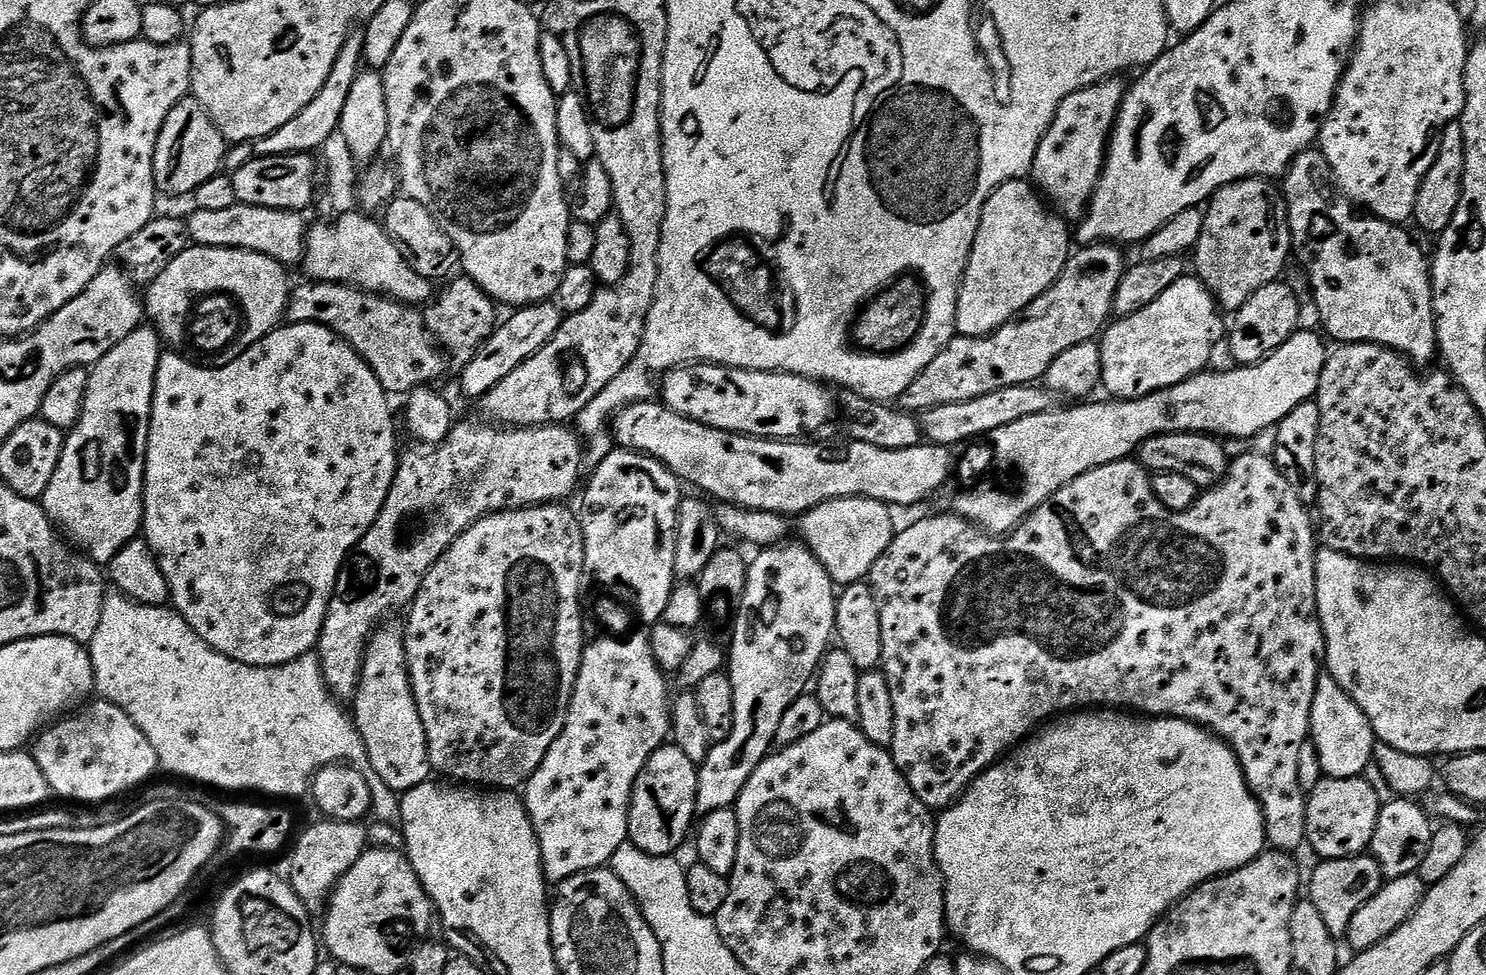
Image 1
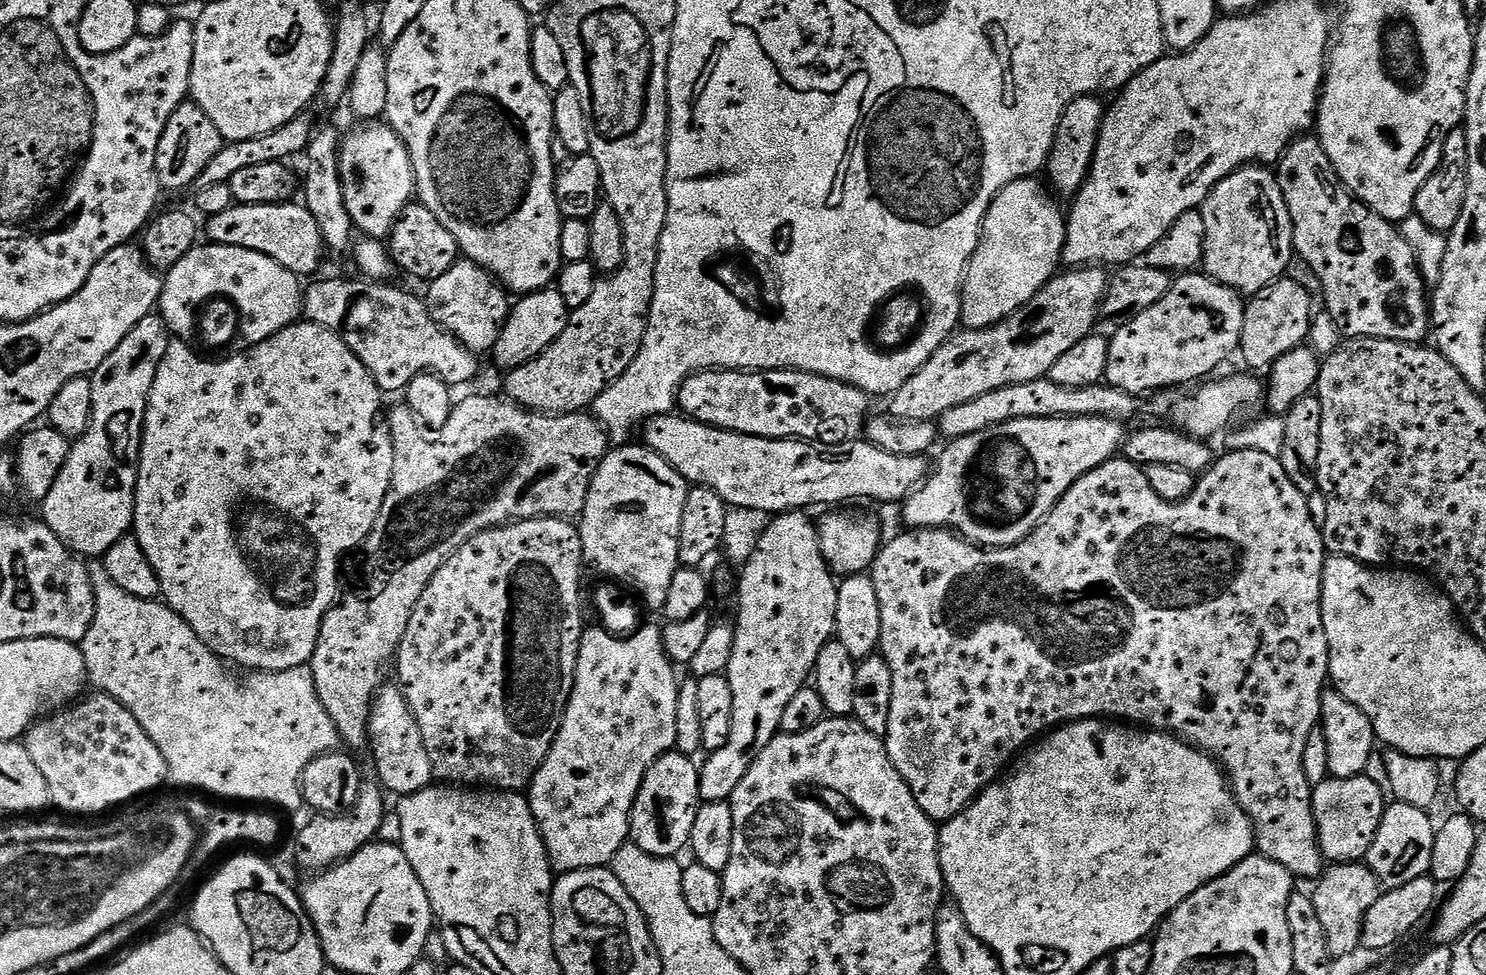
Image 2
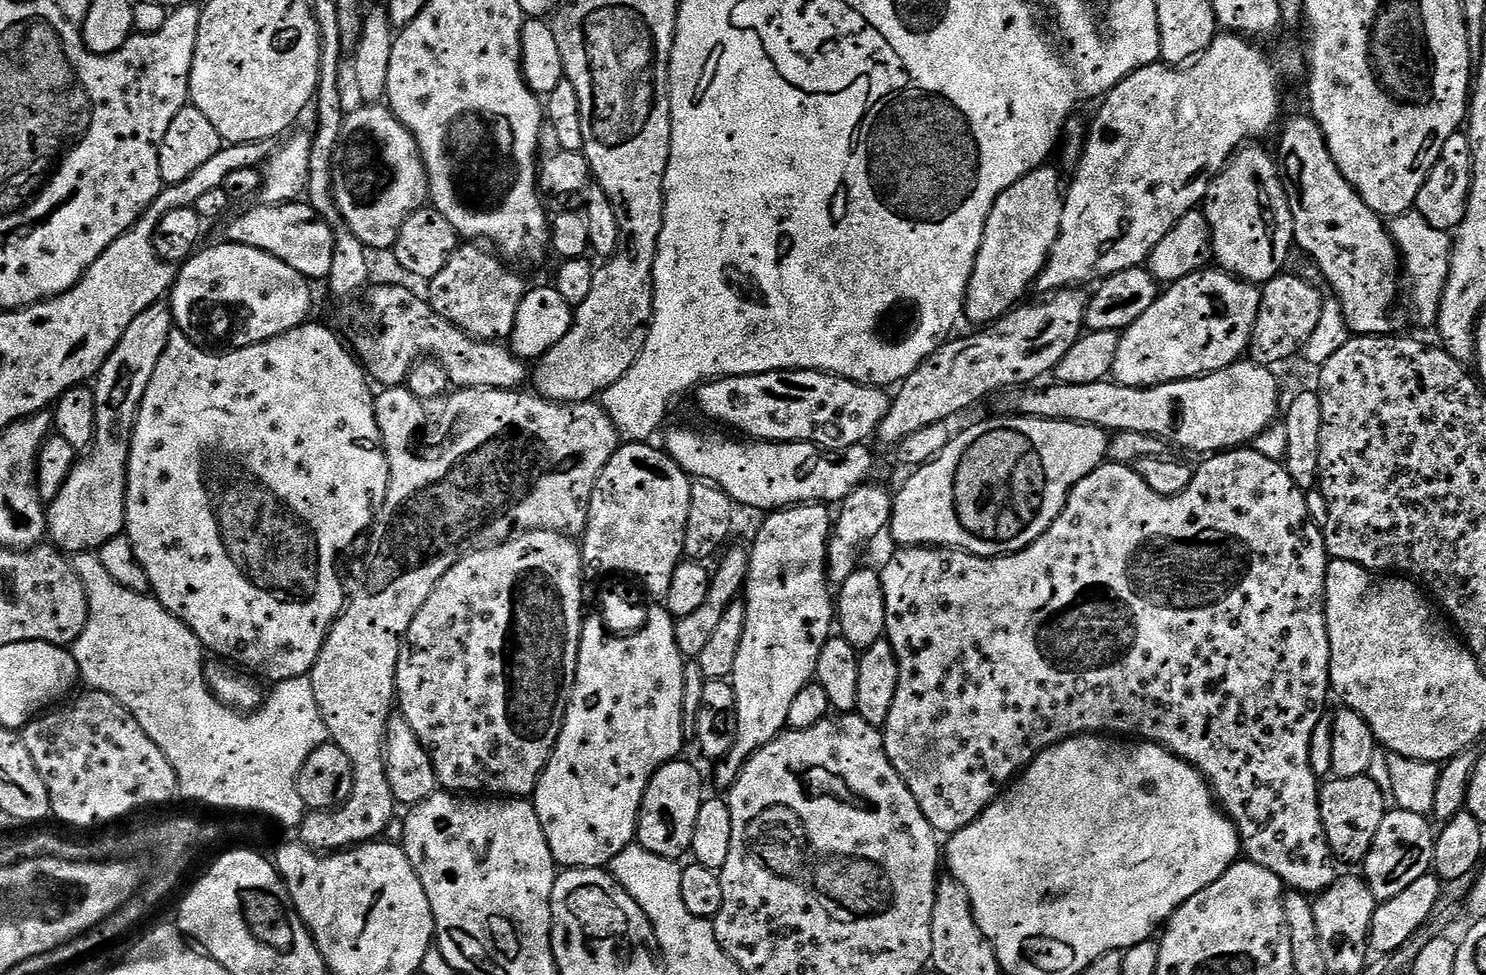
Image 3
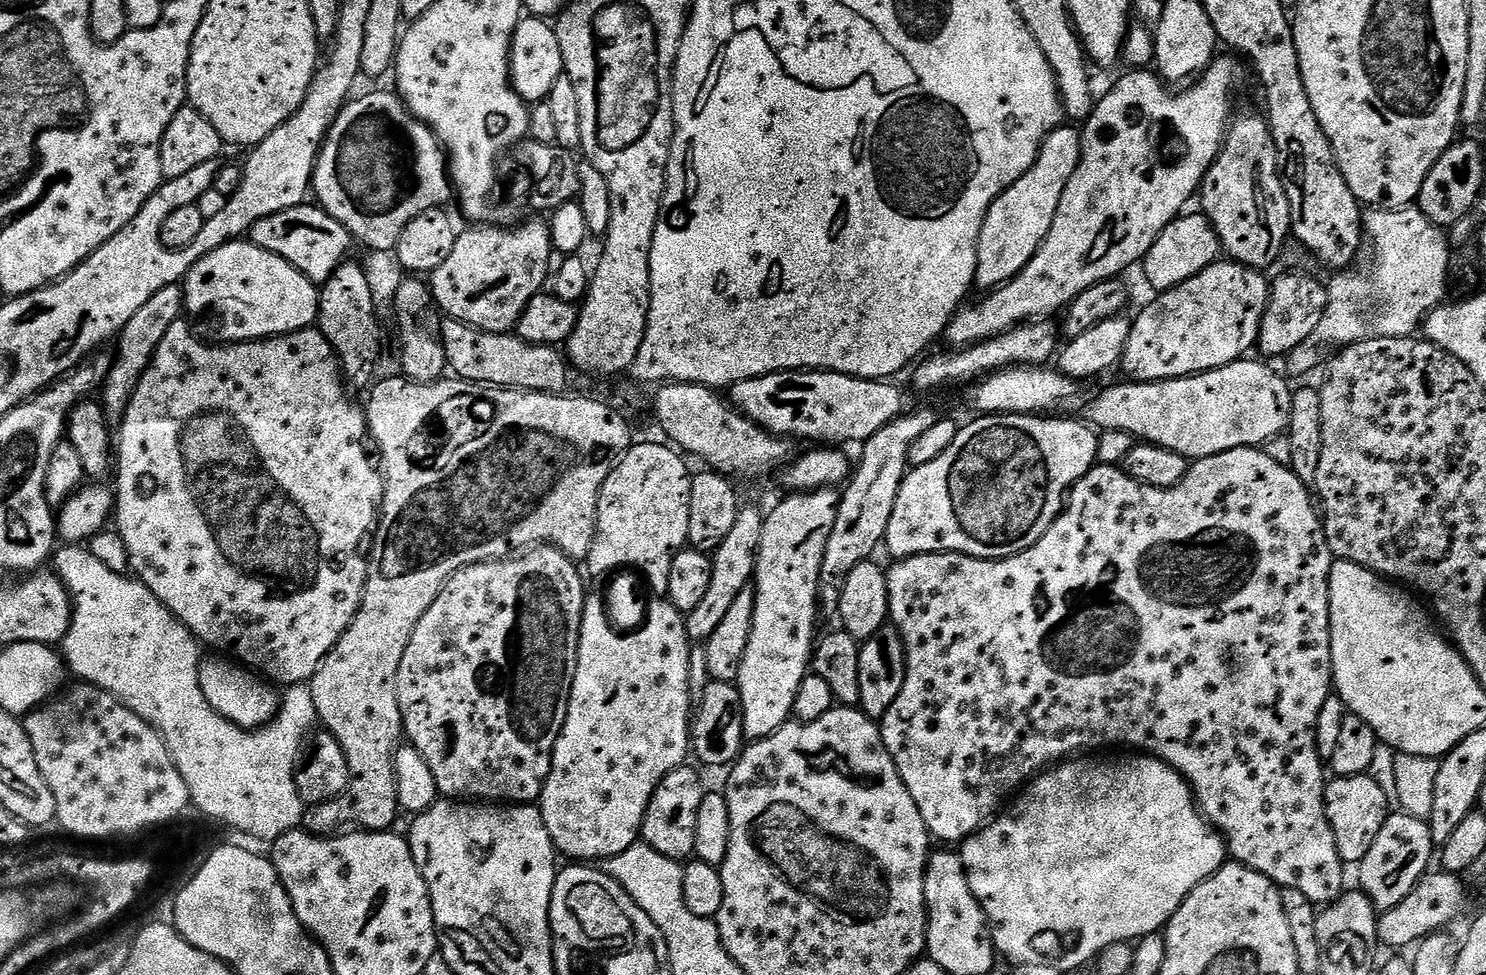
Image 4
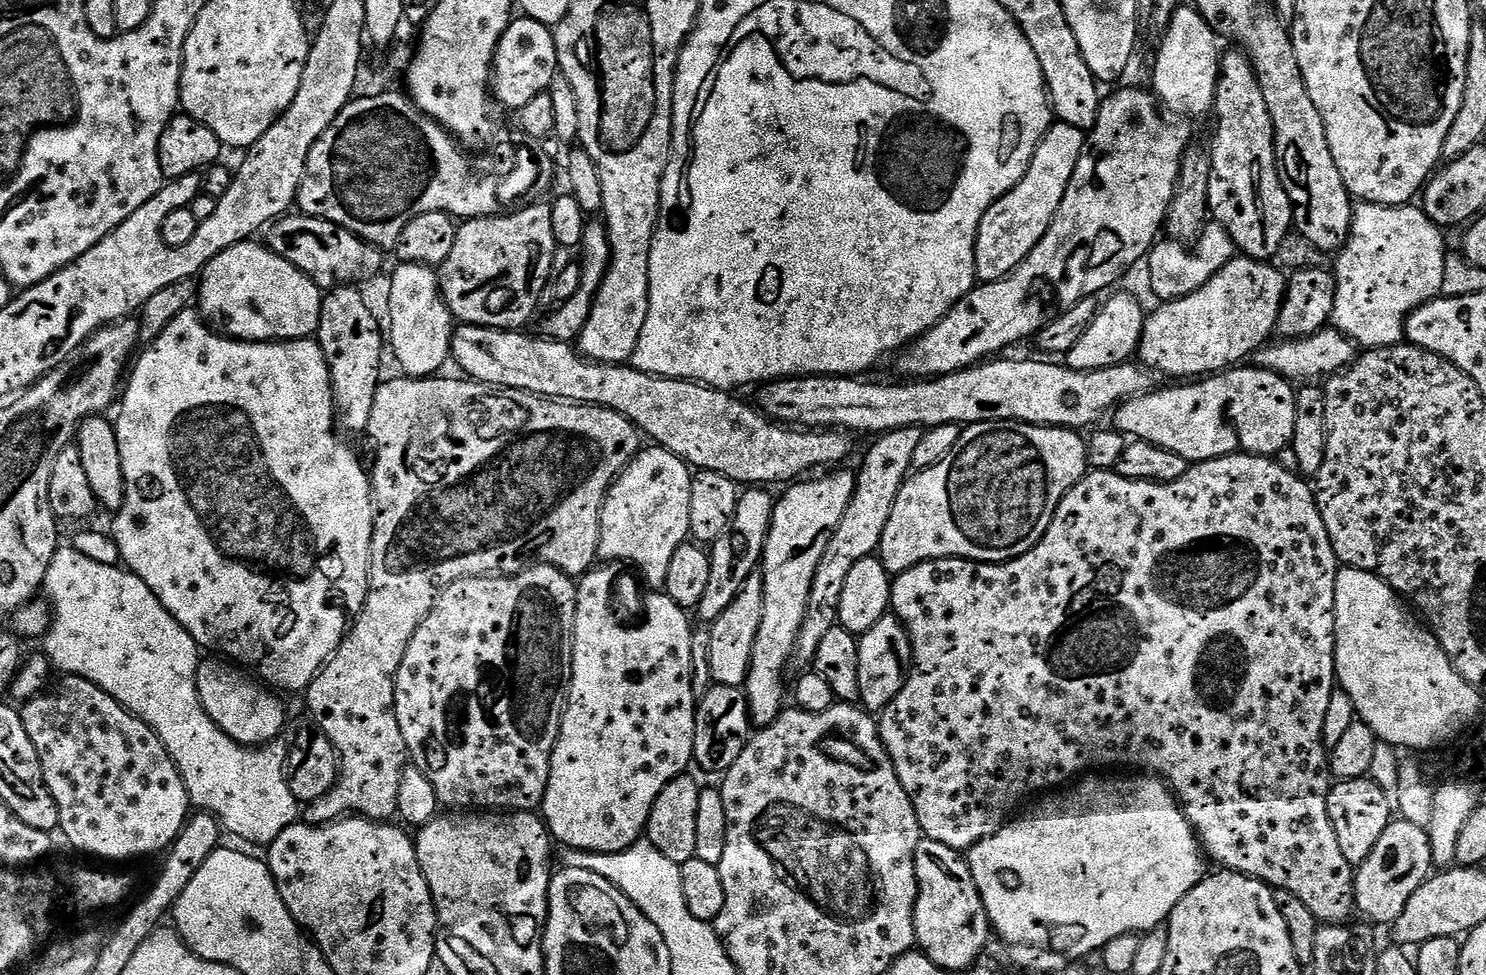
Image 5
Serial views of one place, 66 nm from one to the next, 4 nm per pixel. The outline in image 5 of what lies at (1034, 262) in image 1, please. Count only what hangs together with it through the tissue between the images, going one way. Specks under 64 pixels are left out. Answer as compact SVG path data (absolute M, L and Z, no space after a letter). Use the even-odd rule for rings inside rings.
M1053 123L1038 150L1034 150L1034 158L1022 182L998 198L982 218L976 235L977 281L1000 280L1009 276L1032 253L1034 246L1042 242L1046 230L1050 230L1050 222L1054 222L1054 214L1058 214L1058 206L1062 206L1062 194L1066 194L1070 178L1074 178L1074 166L1078 166L1085 150L1085 129Z

